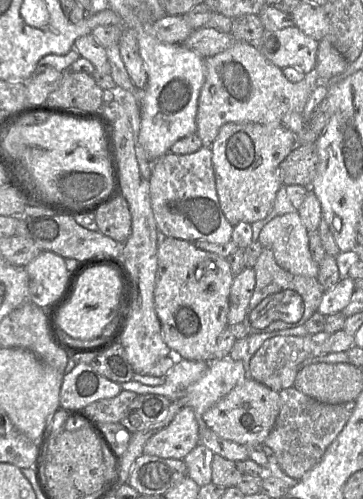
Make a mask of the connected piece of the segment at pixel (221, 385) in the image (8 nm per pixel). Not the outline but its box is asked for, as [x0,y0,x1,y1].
[173,356,246,431]

